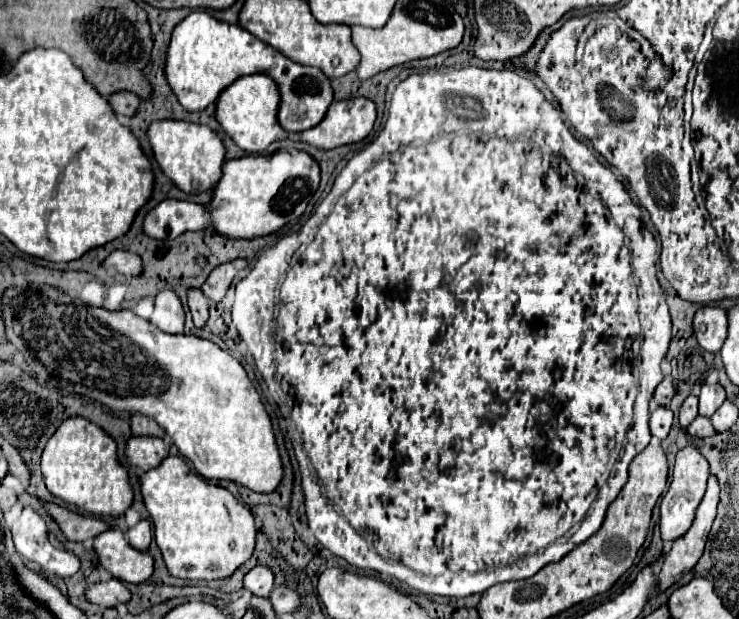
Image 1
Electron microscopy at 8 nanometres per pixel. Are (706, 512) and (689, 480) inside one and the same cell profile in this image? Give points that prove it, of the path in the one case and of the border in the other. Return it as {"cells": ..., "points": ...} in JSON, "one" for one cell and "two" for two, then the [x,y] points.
{"cells":"two","points":[[668,544],[682,538],[682,535],[685,535],[686,531],[690,530],[697,508],[704,498],[707,482],[711,474]]}

